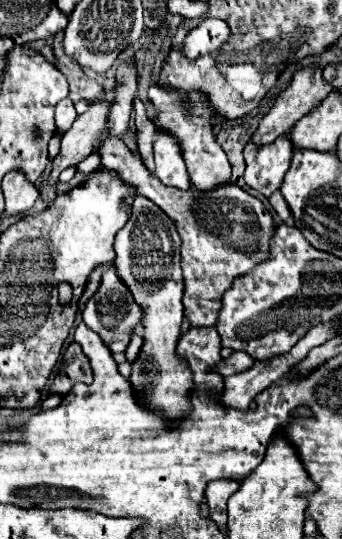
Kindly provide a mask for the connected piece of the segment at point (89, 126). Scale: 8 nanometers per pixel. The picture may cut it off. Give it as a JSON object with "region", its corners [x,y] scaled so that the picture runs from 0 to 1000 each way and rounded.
{"region":[[[333,167],[310,171],[304,182],[257,200],[257,208],[234,212],[211,237],[181,252],[181,275],[175,286],[152,297],[152,319],[129,330],[117,341],[117,364],[135,378],[152,378],[164,367],[164,341],[181,315],[205,308],[228,308],[251,289],[275,282],[275,271],[287,271],[292,256],[304,256],[310,245],[310,215],[316,200],[327,193]]]}

